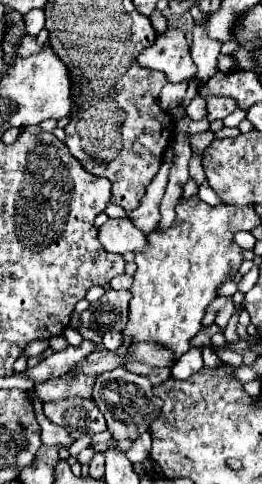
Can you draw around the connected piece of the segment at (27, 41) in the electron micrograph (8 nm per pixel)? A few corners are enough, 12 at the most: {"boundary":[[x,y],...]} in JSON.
{"boundary":[[24,36],[18,42],[16,54],[30,56],[42,50],[34,36]]}

